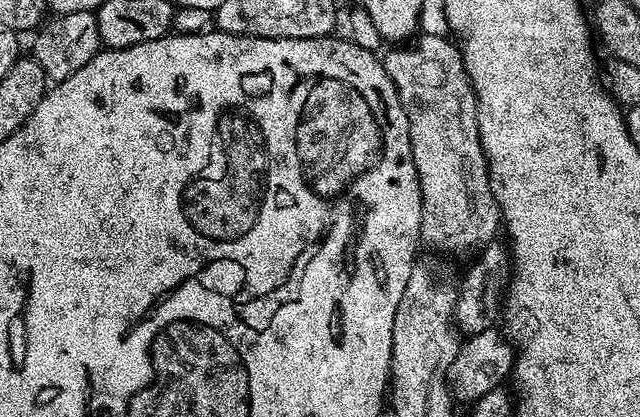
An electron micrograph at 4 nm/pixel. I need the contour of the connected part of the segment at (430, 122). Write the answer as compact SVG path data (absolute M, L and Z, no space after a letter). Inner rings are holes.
M420 35L421 38L416 44L408 43L406 46L395 46L388 56L382 57L383 68L389 74L389 78L395 83L395 89L399 91L399 97L403 103L403 109L409 122L409 138L411 139L411 157L413 166L417 170L417 178L421 186L421 230L419 231L420 241L428 249L433 246L433 228L439 224L463 224L457 218L473 218L473 202L487 202L487 191L491 189L491 171L487 168L487 159L481 146L479 137L479 127L477 126L477 102L475 101L475 91L471 85L471 79L467 77L467 71L463 65L463 55L459 53L458 47L447 36Z

